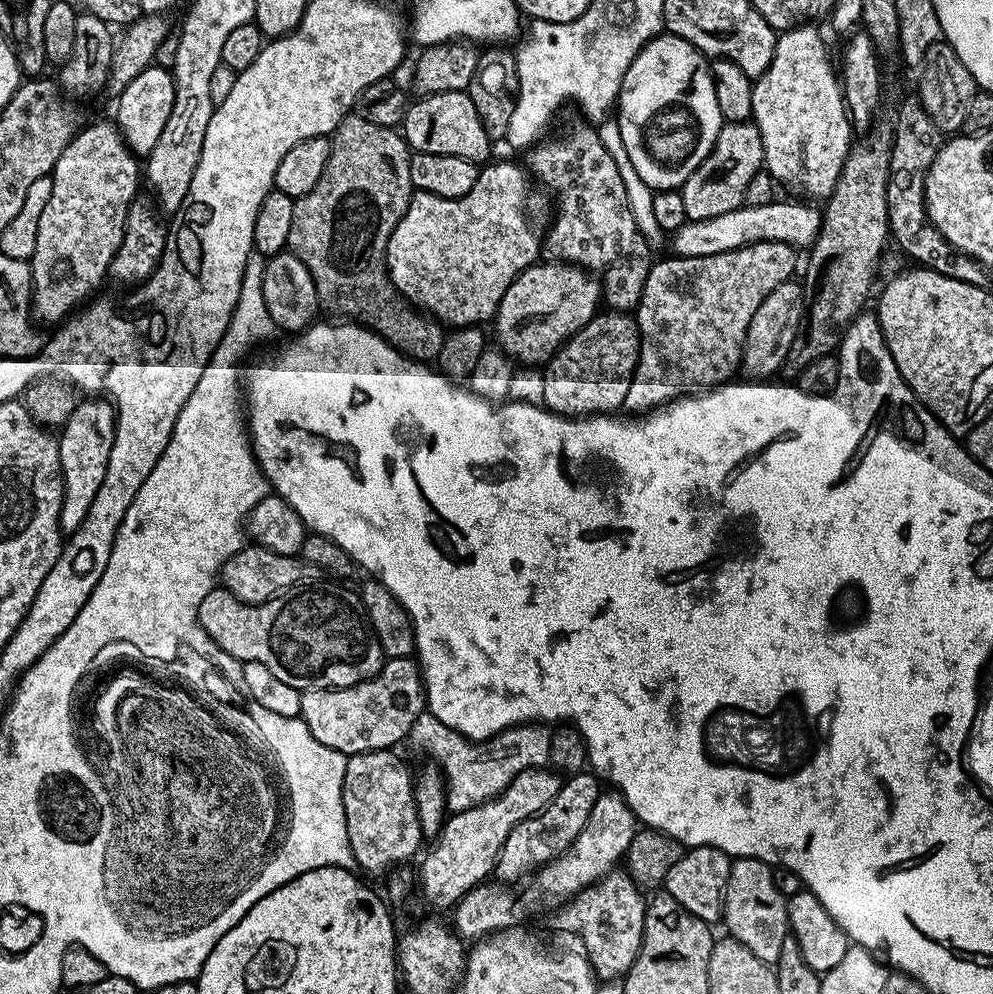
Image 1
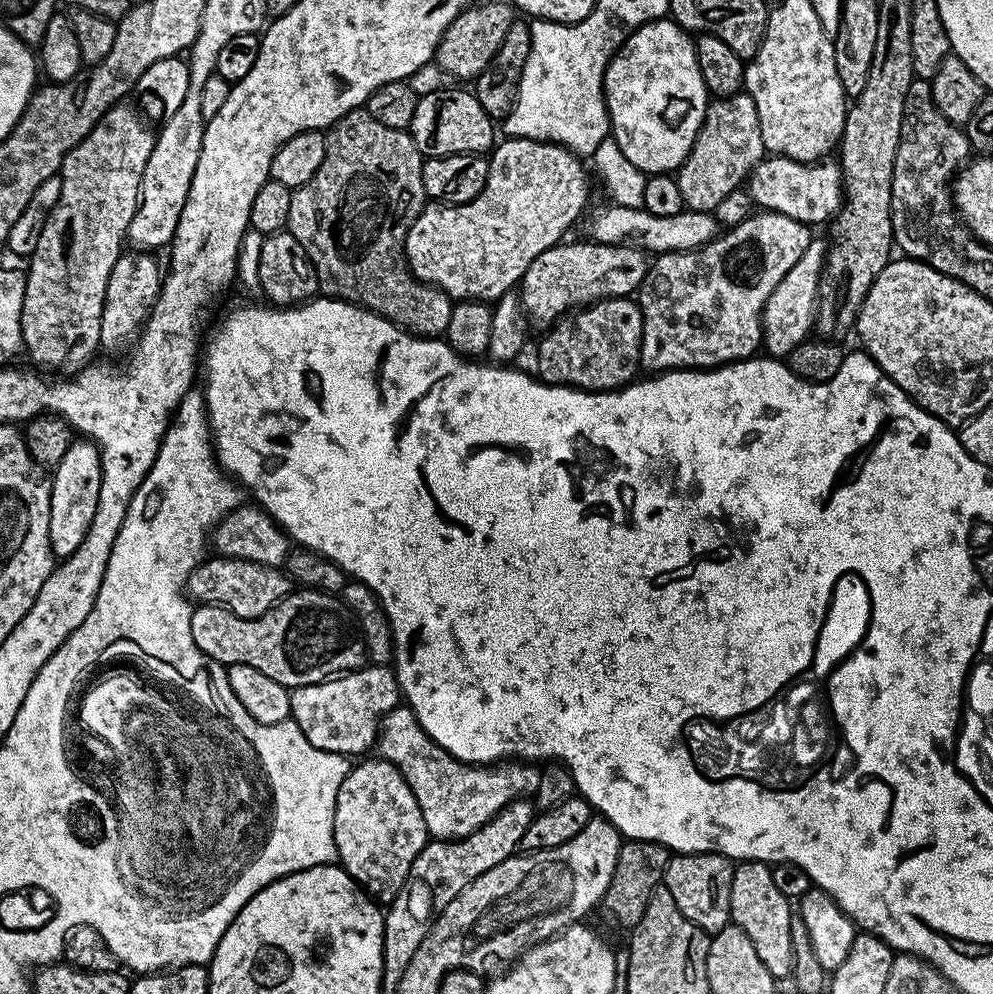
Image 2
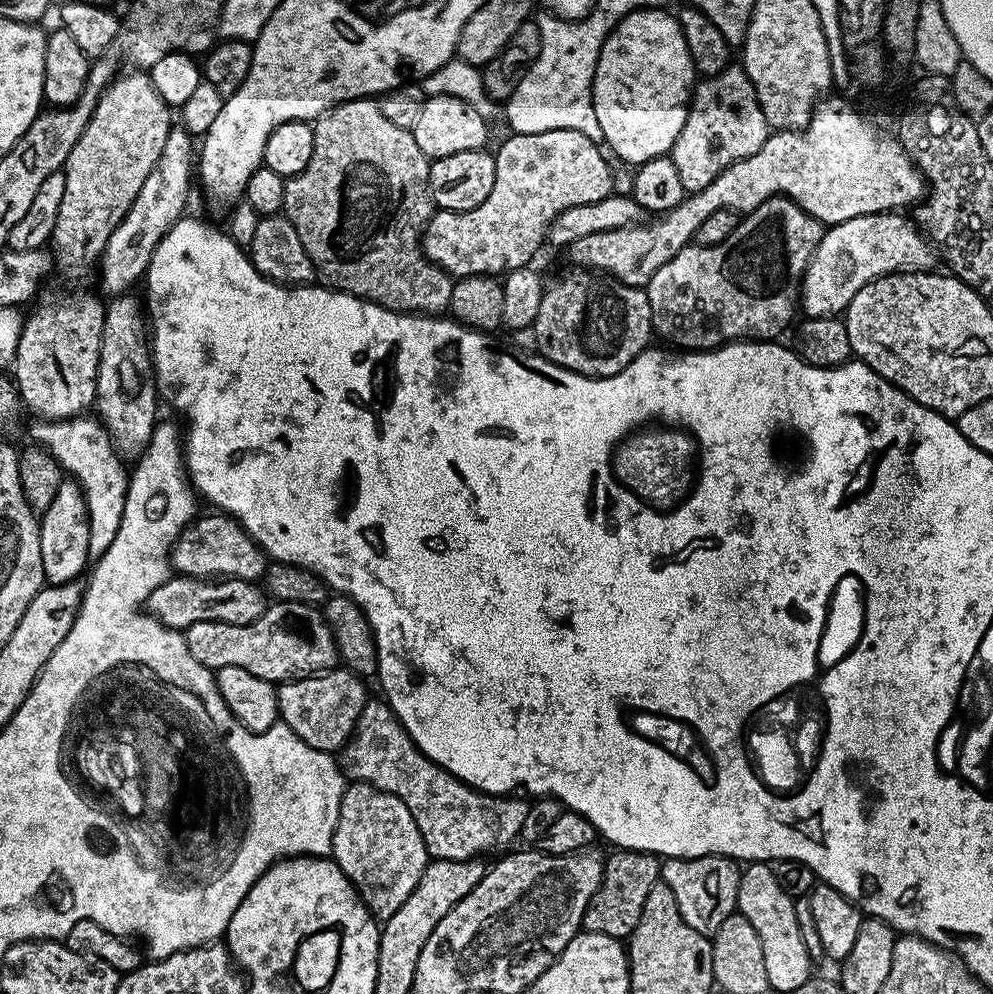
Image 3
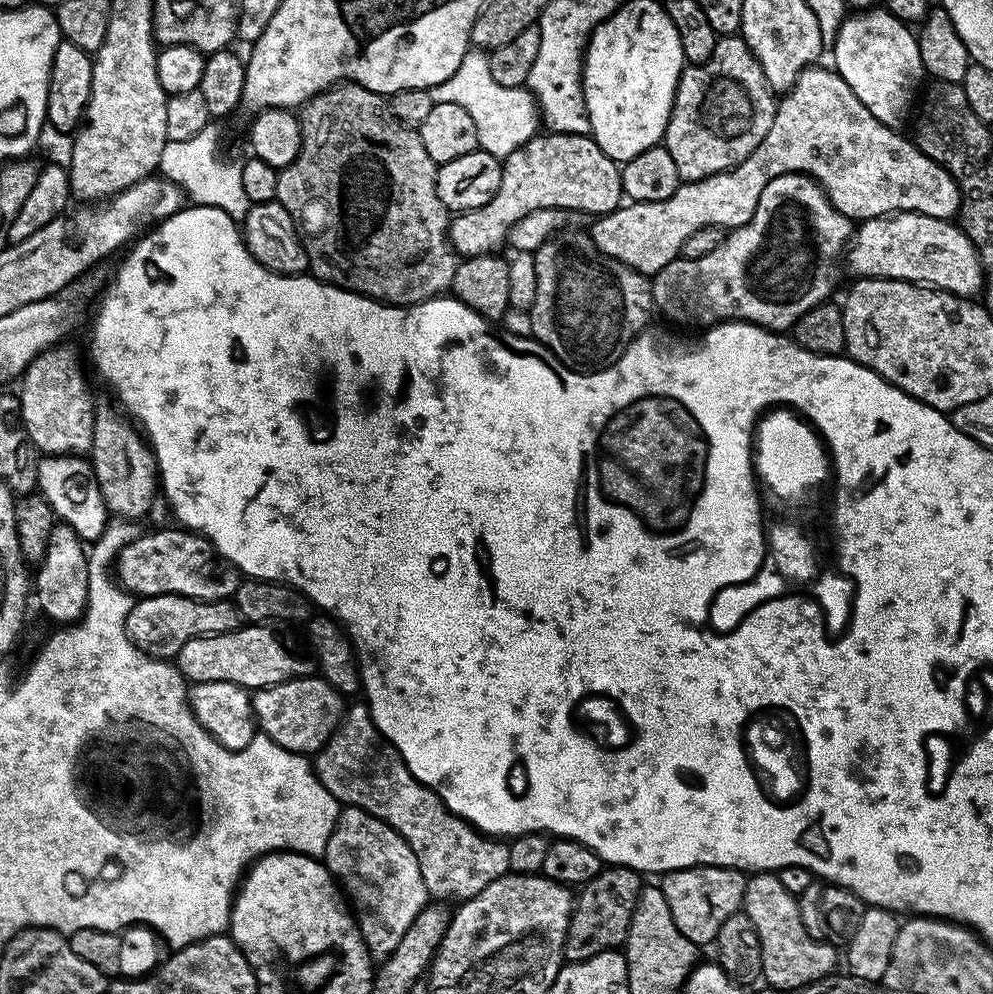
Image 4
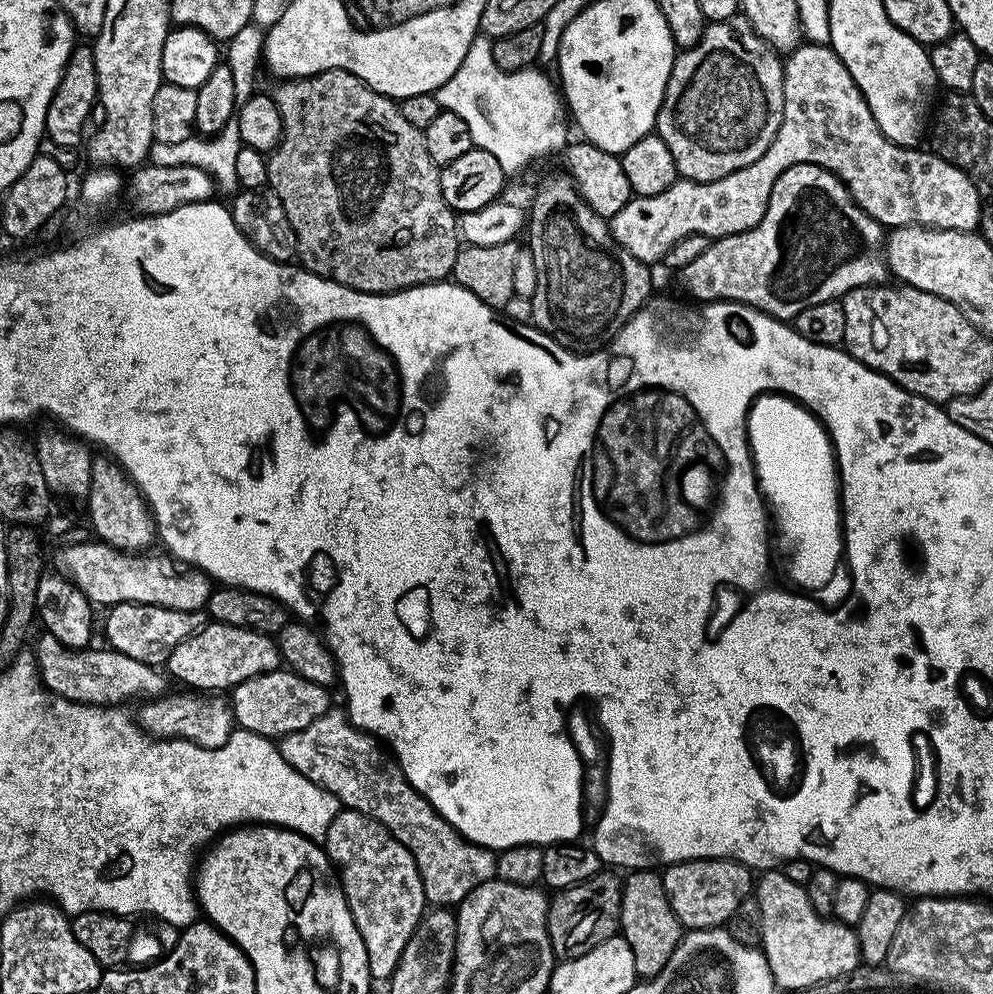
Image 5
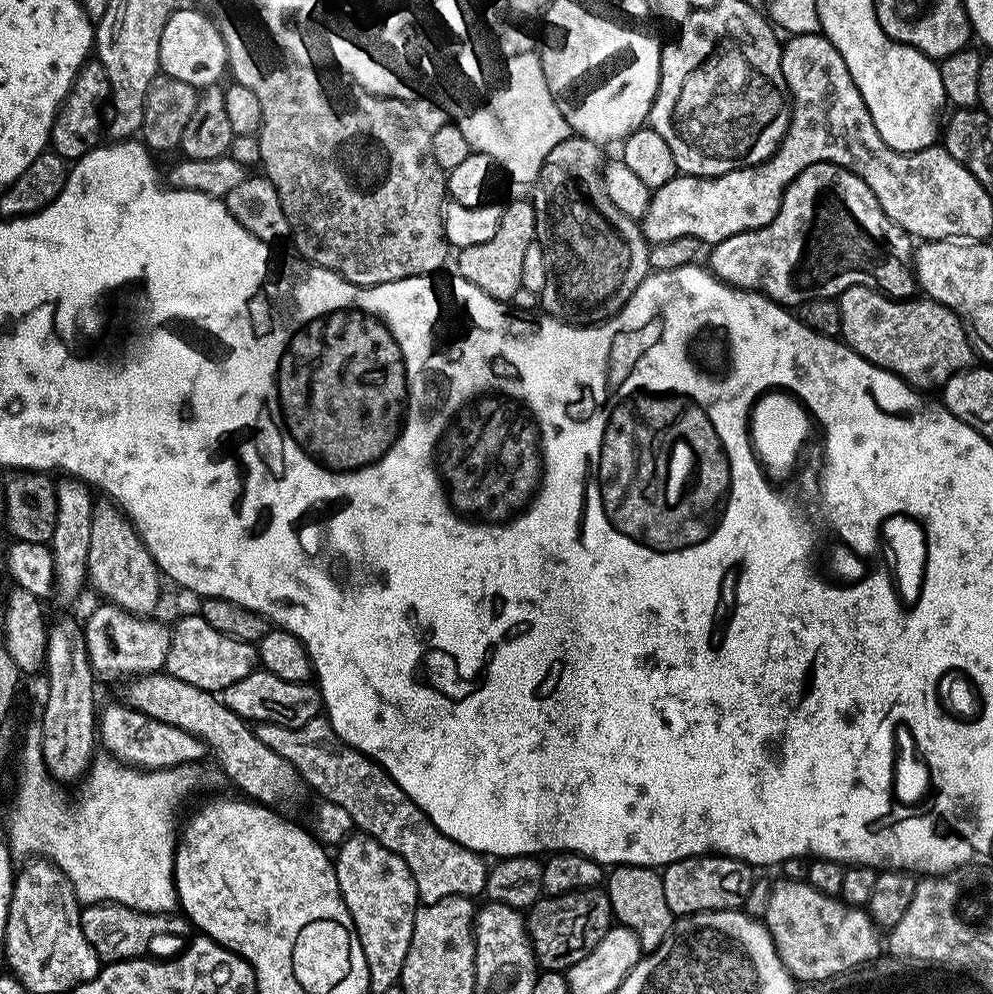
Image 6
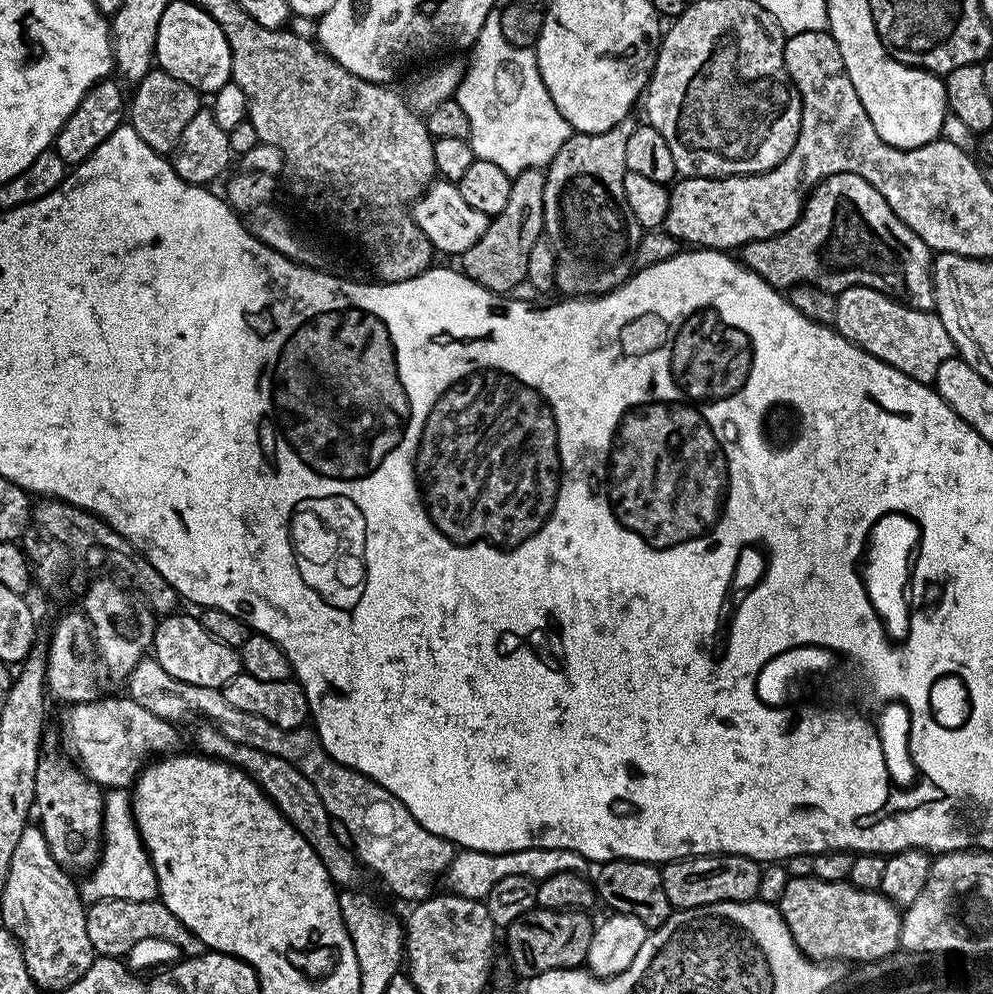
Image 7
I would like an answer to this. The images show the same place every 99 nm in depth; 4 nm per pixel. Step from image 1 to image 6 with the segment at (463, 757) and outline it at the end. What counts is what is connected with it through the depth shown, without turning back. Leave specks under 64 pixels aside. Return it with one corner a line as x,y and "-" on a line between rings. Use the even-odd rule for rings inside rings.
323,715
314,717
310,722
303,724
301,728
287,728
277,724
257,724
254,731
258,742
270,746
274,754
282,754
294,770
304,779
305,784
313,793
316,792
327,803
342,806
346,814
350,814
353,825
363,835
373,836
382,846
394,850
410,866
410,874
416,883
416,895
423,903
438,902
438,898
450,898
451,896
467,896
476,898
476,895
485,891
485,884
489,871
489,865
484,865
485,857
481,853
473,852
471,848
462,846
456,840
441,834
430,822
430,818
406,795
403,790
387,776
369,756
364,756
349,744
343,744
334,734
330,722

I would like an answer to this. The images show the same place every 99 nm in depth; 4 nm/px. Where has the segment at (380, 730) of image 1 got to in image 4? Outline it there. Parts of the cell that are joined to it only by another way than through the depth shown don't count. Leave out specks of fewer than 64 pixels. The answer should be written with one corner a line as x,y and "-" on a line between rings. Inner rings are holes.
305,674
283,680
280,684
257,688
251,693
251,698
252,714
259,731
272,743
301,754
319,749
335,732
340,717
346,711
345,697
316,674

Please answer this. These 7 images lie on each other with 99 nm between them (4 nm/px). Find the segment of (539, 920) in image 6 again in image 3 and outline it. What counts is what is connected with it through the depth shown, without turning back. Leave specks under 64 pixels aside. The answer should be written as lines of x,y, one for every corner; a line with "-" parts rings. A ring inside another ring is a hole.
629,848
613,851
612,857
604,860
604,873
598,890
590,898
590,902
584,911
583,931
594,934
606,934
613,936
615,940
623,941
631,937
632,931
638,926
638,918
642,918
642,906
646,906
646,897
650,895
650,889
660,880
661,861
650,852
635,852

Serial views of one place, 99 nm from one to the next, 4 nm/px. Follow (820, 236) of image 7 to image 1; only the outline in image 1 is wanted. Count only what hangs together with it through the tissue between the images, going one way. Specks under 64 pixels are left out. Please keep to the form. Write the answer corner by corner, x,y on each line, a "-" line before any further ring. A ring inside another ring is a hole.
758,242
750,246
742,246
738,250
730,250
726,254
710,254
709,256
677,256
669,255
669,260
657,259
652,265
646,278
646,286
642,290
640,304
634,309
634,319
637,328
640,329
640,361
636,364
634,378
630,382
630,394
626,394
624,408
632,414
647,414
653,408
661,408
664,404
671,404
674,400
679,400
682,396
691,396
701,392
707,392
714,388
719,388
721,384
729,383
732,376
741,367
744,359
744,339
750,326
750,318
754,318
754,310
762,306
762,302
779,284
784,284
787,280
793,279
792,271
796,268
797,249
782,242

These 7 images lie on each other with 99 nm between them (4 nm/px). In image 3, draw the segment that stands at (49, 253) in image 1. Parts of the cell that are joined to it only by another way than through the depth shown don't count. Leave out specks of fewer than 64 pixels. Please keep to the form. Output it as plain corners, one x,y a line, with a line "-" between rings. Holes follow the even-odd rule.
144,70
126,72
117,75
105,88
86,130
82,130
78,142
74,142
74,150
70,150
62,169
66,194
62,194
62,206
58,208
58,222
54,222
50,248
55,263
64,272
84,272
104,255
110,234
114,234
122,218
126,218
130,206
138,198
138,190
142,190
142,182
146,182
156,169
158,158
162,158
162,146
166,146
166,138
174,126
173,109
160,97
158,90
154,90
151,75
-
64,296
61,300
48,300
41,308
25,319
20,332
16,351
14,383
20,393
23,407
45,421
66,420
87,413
96,402
96,375
102,350
104,333
103,303
99,304
92,296

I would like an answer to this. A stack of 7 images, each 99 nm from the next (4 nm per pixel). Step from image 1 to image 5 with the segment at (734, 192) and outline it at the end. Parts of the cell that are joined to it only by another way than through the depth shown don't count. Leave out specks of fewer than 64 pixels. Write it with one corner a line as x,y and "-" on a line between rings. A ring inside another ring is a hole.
737,14
729,20
711,21
700,41
677,55
654,132
670,149
677,173
685,180
705,184
726,178
726,174
734,174
734,170
742,170
750,166
750,162
758,162
758,158
766,154
770,142
774,142
783,113
784,65
781,57
752,29
743,14

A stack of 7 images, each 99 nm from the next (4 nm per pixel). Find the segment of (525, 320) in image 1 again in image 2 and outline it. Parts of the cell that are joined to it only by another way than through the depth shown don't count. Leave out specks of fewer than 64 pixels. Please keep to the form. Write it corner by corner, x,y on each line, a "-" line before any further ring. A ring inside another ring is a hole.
561,242
550,250
542,250
520,279
520,304
533,325
551,326
569,310
594,304
597,300
631,297
648,273
649,257
629,244
568,243

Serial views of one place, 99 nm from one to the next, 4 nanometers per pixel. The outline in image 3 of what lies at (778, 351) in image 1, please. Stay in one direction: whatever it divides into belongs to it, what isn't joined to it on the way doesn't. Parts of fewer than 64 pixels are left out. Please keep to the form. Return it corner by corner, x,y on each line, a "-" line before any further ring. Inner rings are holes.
899,211
875,212
869,216
850,218
846,222
831,225
820,239
810,262
804,271
804,279
800,281
802,297
802,312
809,316
840,316
847,309
848,304
871,280
880,276
888,276
892,272
927,272
935,269
938,252
933,241
916,227
911,219
908,220

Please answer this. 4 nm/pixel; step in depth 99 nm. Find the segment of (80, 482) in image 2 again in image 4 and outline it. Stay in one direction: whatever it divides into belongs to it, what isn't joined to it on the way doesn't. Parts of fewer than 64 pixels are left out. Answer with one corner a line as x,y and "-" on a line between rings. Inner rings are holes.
57,522
50,530
46,552
34,572
34,600
60,626
75,624
84,615
88,601
88,552
85,541
69,524

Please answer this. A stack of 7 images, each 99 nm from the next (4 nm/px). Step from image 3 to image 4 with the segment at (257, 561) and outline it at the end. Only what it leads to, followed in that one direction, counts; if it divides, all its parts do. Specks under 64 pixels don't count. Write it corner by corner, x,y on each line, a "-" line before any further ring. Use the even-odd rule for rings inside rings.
183,526
160,528
157,532
148,532
137,535
135,540
125,544
116,553
114,561
114,576
121,588
137,597
161,596
162,594
178,594
179,596
192,596
195,600
214,600
228,598
235,593
238,576
235,571
212,572
214,549
212,543
198,532
189,532

